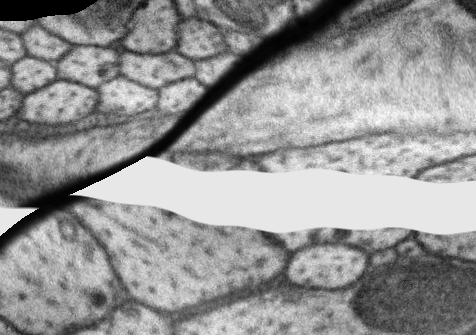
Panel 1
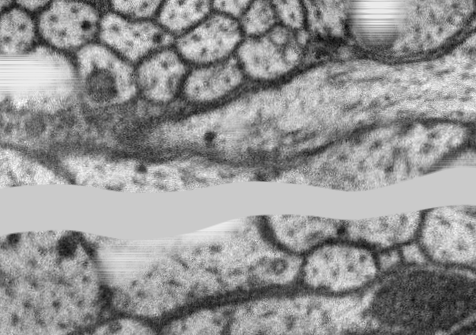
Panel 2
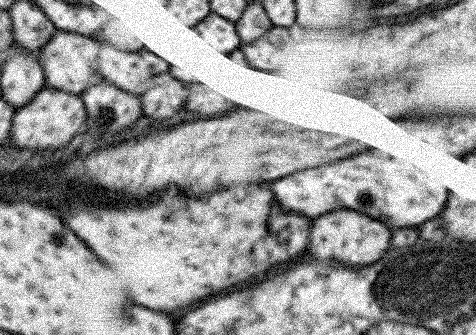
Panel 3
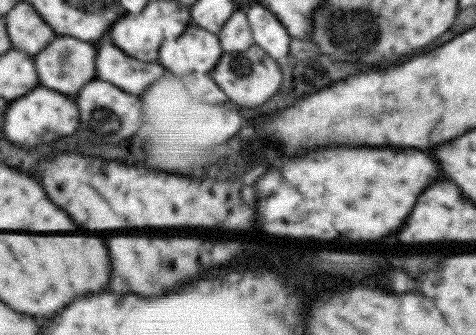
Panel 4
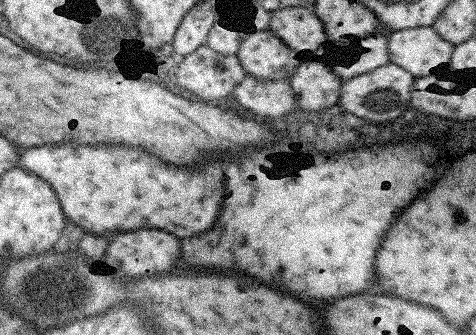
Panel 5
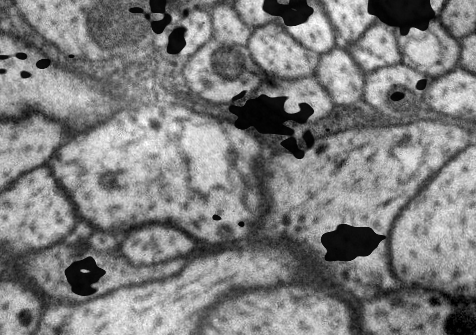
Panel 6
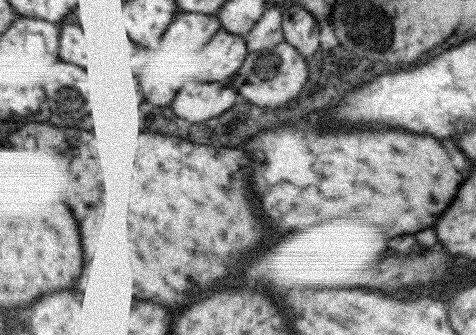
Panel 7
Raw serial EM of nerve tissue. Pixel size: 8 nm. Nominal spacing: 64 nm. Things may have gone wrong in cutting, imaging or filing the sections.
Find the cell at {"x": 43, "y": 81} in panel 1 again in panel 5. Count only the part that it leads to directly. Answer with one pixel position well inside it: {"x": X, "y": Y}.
{"x": 473, "y": 60}

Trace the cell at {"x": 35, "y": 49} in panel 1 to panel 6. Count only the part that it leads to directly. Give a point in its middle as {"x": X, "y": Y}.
{"x": 460, "y": 17}

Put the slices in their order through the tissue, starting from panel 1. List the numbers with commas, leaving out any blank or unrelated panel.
1, 3, 2, 5, 4, 7, 6

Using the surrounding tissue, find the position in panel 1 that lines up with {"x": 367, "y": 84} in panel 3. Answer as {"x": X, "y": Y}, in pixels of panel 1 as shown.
{"x": 337, "y": 95}

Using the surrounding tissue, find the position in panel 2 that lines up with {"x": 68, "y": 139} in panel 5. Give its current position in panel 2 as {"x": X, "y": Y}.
{"x": 412, "y": 115}

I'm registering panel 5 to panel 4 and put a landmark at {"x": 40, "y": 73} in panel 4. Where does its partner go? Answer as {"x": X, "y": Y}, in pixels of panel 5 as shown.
{"x": 453, "y": 57}

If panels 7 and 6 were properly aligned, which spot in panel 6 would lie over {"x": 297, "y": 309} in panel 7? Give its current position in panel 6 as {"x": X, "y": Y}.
{"x": 178, "y": 304}

